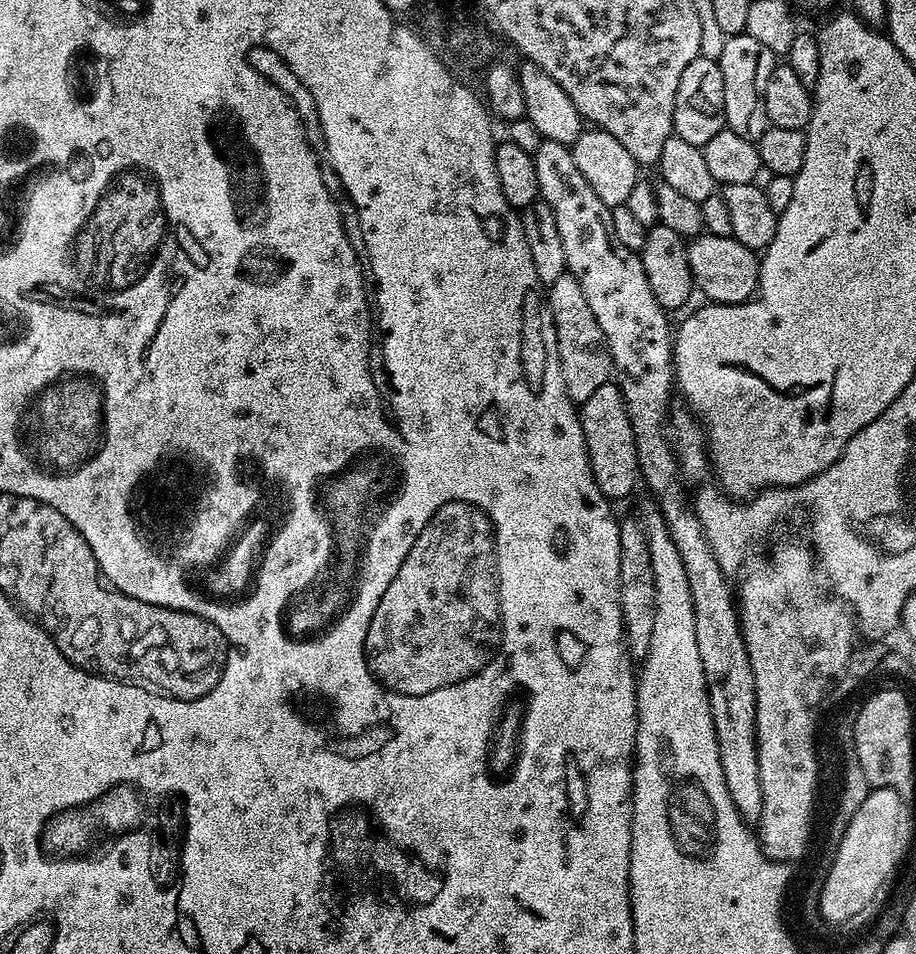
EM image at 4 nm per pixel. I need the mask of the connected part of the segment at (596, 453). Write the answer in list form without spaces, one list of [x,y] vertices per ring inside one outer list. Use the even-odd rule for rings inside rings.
[[[609,382],[598,386],[590,398],[586,398],[584,404],[579,405],[580,421],[582,422],[582,434],[586,438],[586,450],[588,451],[588,461],[590,470],[594,474],[594,482],[598,482],[598,490],[610,502],[624,500],[636,488],[636,483],[641,483],[640,463],[638,462],[638,446],[634,442],[634,430],[630,426],[630,414],[626,414],[626,402],[622,398],[620,388],[615,382]]]

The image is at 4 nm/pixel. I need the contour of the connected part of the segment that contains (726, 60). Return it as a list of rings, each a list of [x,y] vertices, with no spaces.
[[[729,36],[726,46],[722,46],[722,54],[718,61],[722,70],[722,86],[726,94],[726,114],[724,122],[734,134],[742,134],[742,138],[756,142],[760,135],[768,129],[766,118],[766,81],[775,70],[778,58],[762,42],[743,36]]]

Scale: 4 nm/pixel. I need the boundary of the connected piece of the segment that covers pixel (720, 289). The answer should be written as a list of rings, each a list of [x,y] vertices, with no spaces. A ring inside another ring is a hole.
[[[709,232],[687,241],[690,274],[697,293],[714,304],[744,304],[757,295],[760,286],[760,256],[732,236],[715,236]]]

